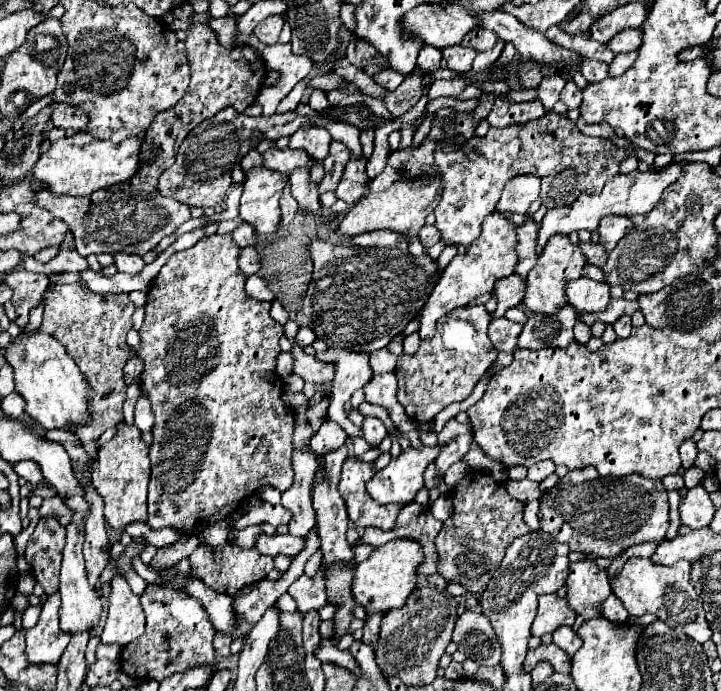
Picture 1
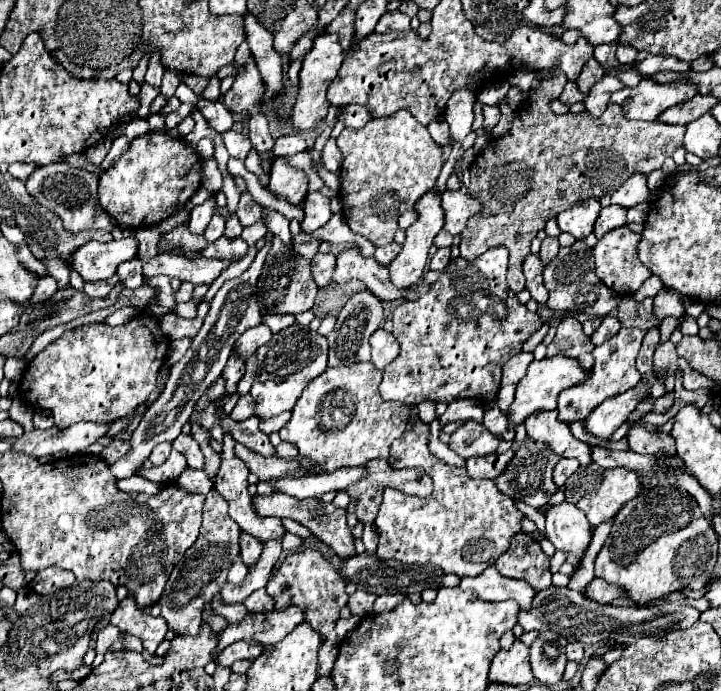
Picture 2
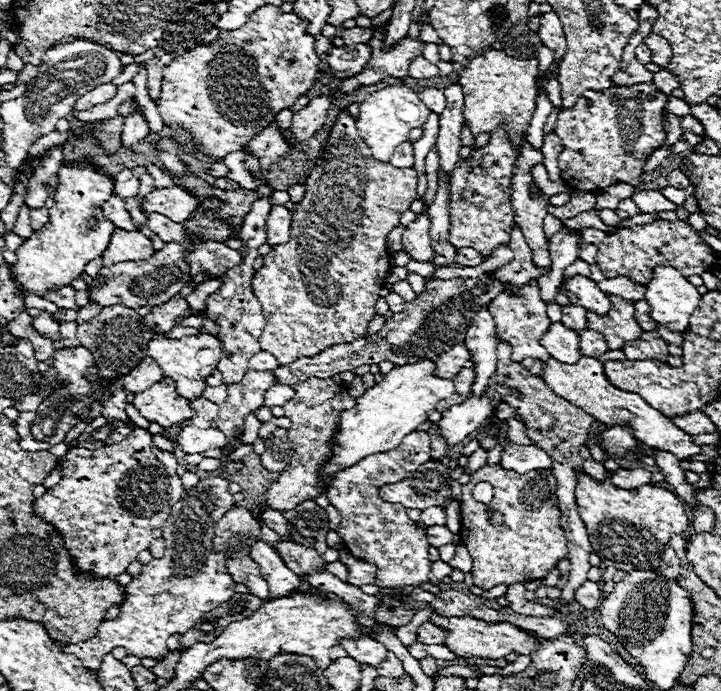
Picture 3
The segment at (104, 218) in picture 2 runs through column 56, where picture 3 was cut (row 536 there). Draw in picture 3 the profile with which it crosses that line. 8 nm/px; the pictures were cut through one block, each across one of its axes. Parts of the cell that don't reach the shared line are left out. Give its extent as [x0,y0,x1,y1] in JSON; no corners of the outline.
[62,476,236,670]

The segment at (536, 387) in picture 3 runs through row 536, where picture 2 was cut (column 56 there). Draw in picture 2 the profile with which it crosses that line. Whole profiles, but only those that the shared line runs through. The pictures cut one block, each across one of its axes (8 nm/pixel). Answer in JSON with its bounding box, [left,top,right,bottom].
[32,566,76,594]

